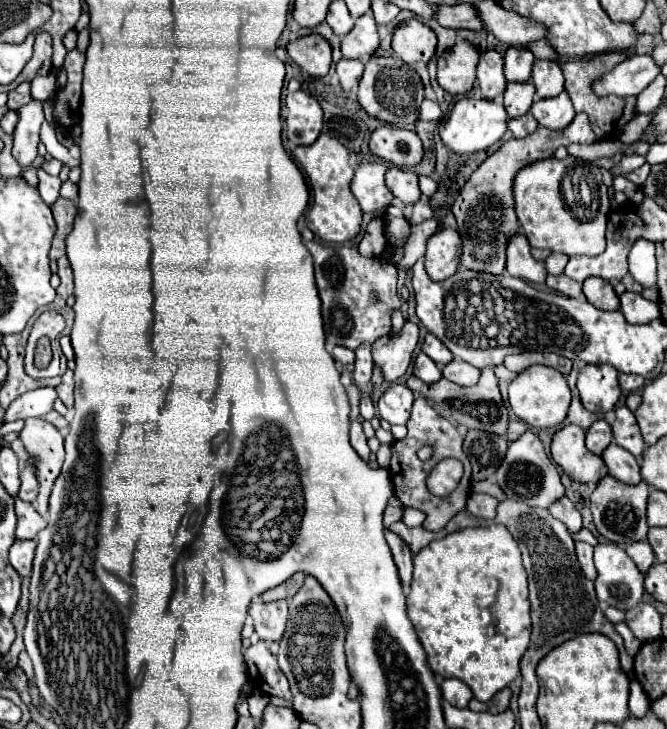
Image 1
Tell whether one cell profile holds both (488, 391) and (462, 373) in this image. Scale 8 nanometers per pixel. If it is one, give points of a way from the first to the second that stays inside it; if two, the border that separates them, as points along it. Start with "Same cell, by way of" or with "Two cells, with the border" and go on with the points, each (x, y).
Two cells, with the border (443, 378), (448, 379), (450, 382), (456, 383), (461, 387), (470, 387), (478, 383), (481, 373)

